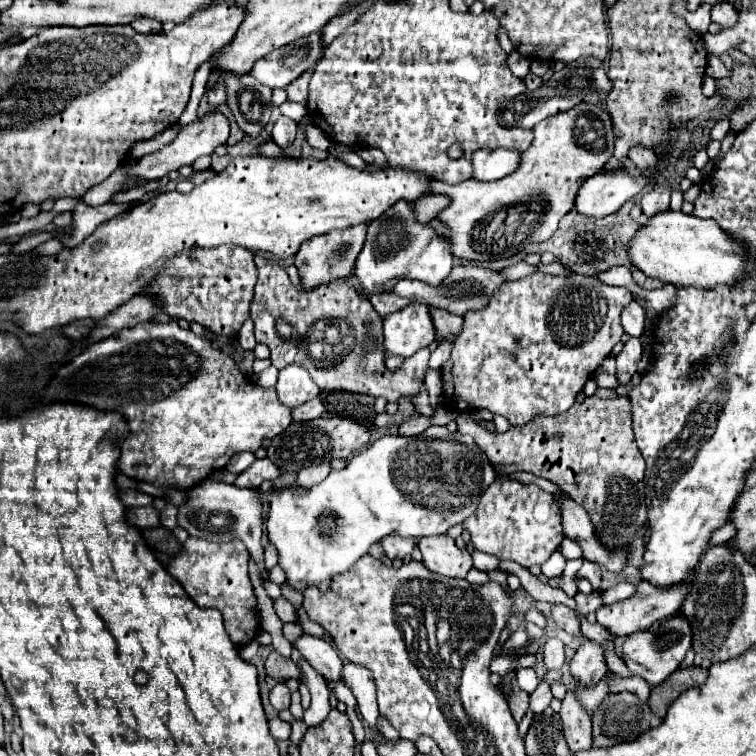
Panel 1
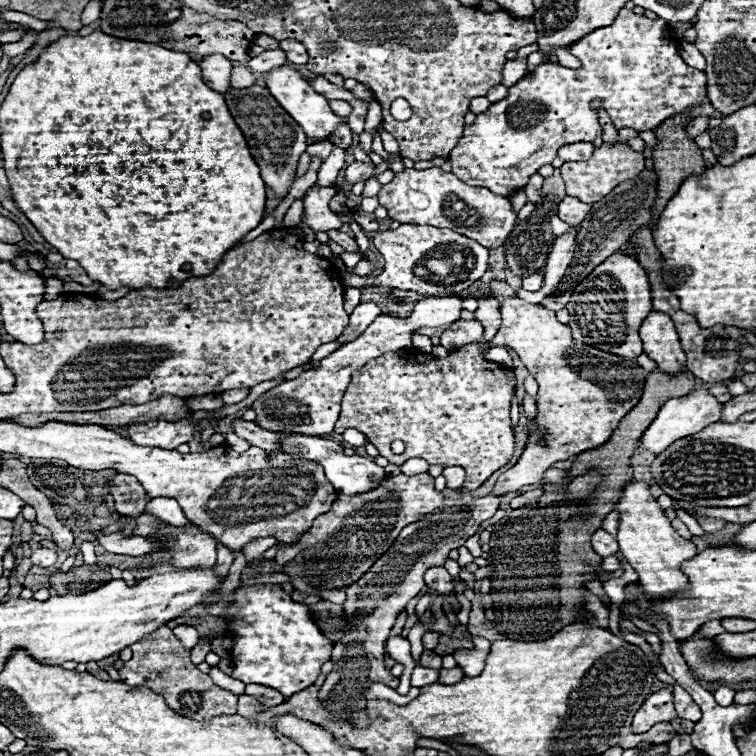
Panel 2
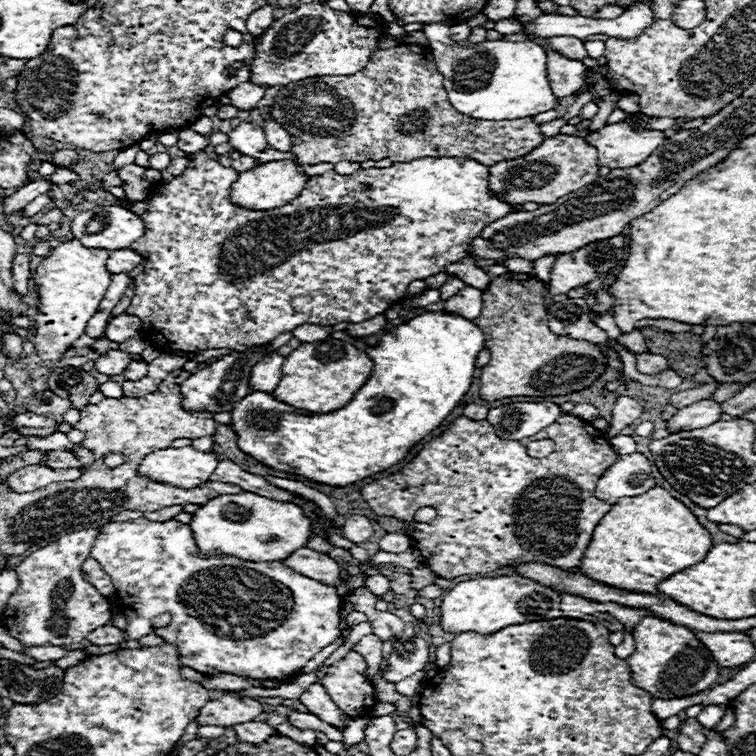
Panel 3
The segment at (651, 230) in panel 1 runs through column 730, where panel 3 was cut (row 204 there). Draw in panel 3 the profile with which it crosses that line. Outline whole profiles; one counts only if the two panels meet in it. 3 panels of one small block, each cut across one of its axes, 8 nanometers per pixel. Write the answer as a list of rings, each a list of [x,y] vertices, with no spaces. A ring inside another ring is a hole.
[[[276,160],[258,164],[252,170],[240,172],[238,180],[230,188],[230,200],[242,208],[248,210],[272,210],[282,204],[288,204],[290,200],[298,198],[308,182],[308,176],[298,170],[298,164],[292,160]]]

